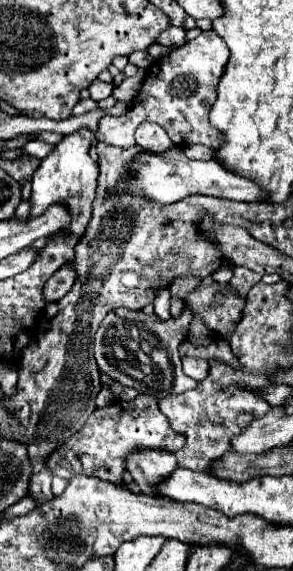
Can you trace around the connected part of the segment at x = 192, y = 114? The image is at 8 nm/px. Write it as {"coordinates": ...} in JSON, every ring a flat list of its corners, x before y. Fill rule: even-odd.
{"coordinates":[[207,30,185,46,169,52,165,58,149,66,137,98,123,116,105,114,101,118,97,140,119,148,129,148,135,144,137,126,141,122,155,122,169,134,175,146,187,148,191,144,205,144,217,150,223,140,221,134,209,124,207,116,217,98,217,82,227,60,229,50,225,50,225,42,221,42,221,38,213,30]]}

